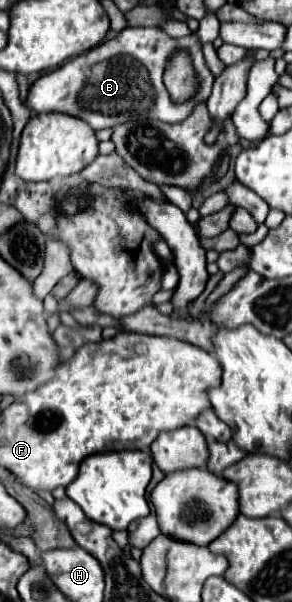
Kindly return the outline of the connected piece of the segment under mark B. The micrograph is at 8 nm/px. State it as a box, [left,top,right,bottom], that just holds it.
[27,26,215,130]

